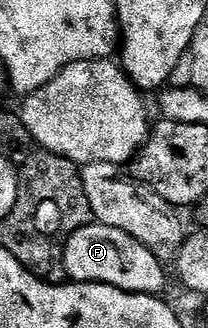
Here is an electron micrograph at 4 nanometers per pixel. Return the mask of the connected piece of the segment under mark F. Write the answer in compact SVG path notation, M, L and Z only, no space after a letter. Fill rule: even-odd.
M98 222L86 224L67 239L63 261L68 277L76 284L108 284L126 292L151 288L156 294L162 293L167 284L167 272L160 257L141 246L137 238L129 238L129 234Z

